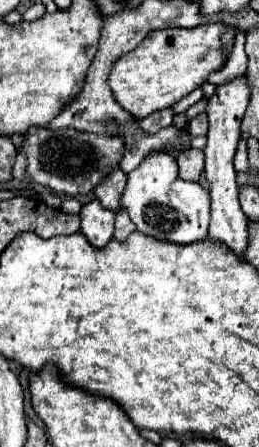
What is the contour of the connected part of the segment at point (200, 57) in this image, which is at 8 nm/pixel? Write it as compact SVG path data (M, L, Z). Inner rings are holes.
M209 23L193 29L163 29L147 35L139 47L119 57L109 71L109 87L115 101L135 115L135 119L143 119L153 111L171 107L187 93L201 87L207 75L223 65L219 31L225 31L221 23Z

